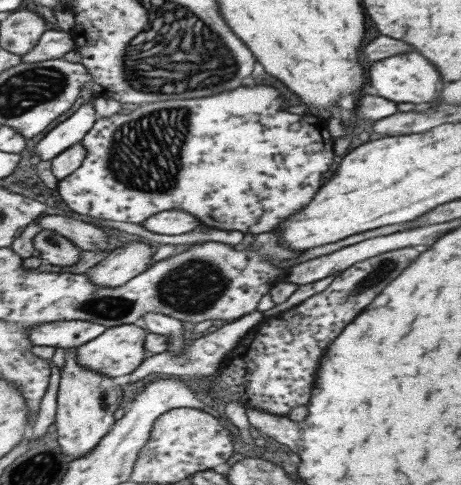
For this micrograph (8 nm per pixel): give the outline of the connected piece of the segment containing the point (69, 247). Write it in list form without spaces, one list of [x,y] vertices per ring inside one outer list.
[[[45,228],[43,232],[35,234],[33,244],[35,244],[35,250],[41,252],[41,260],[51,266],[71,268],[71,266],[77,266],[81,260],[79,248],[55,230]]]

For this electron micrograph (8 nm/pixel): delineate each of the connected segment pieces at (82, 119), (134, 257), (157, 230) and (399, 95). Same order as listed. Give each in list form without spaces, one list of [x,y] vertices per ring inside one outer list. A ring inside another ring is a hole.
[[[85,104],[77,108],[67,120],[57,124],[53,130],[49,130],[33,148],[33,154],[41,156],[41,162],[61,158],[61,152],[69,150],[75,144],[81,144],[83,136],[91,130],[95,124],[97,114],[93,110],[93,104]]]
[[[119,244],[101,262],[85,272],[87,280],[99,288],[119,288],[147,270],[153,252],[145,244]]]
[[[167,210],[167,212],[159,212],[159,214],[153,214],[149,218],[145,218],[143,226],[147,232],[153,232],[153,234],[165,234],[165,236],[177,236],[177,234],[189,234],[189,230],[197,228],[197,220],[191,218],[187,212],[181,212],[181,210]]]
[[[409,52],[409,54],[395,54],[391,58],[383,58],[381,62],[375,62],[371,68],[367,68],[367,82],[377,90],[377,94],[381,98],[393,100],[397,104],[401,102],[425,102],[429,104],[431,100],[437,100],[441,90],[443,90],[443,82],[439,72],[431,66],[431,62],[427,62],[421,54],[417,52]]]

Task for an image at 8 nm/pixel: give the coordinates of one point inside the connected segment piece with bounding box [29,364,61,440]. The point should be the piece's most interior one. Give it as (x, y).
(46, 417)

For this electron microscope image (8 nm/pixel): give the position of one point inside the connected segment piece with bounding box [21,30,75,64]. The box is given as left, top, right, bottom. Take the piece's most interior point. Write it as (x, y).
(52, 45)

